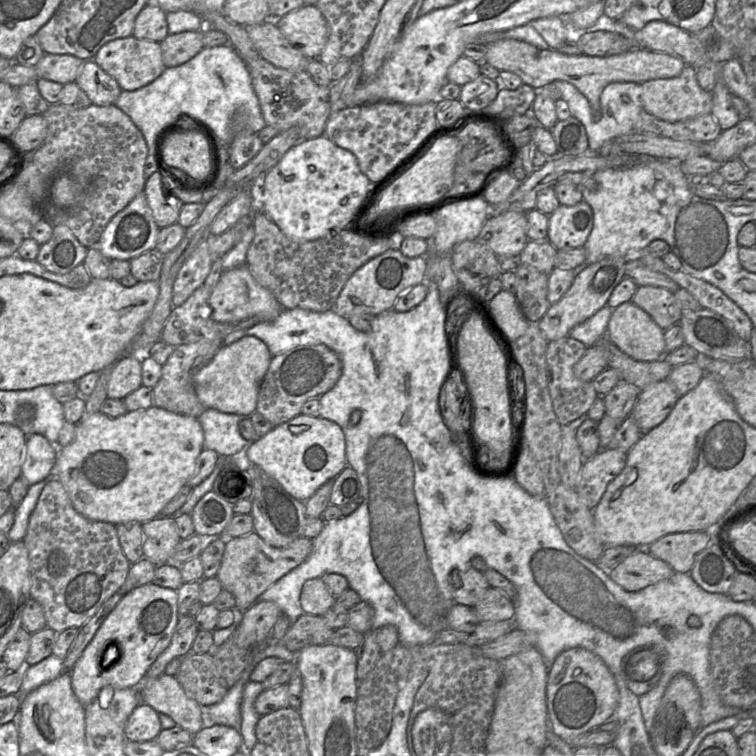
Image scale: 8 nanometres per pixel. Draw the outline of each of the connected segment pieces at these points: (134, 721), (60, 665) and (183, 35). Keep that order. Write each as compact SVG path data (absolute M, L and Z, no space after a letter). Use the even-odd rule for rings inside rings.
M142 702L128 718L125 726L125 740L133 742L156 740L161 730L157 711Z
M52 654L35 665L25 666L22 671L23 681L17 694L21 699L41 685L60 676L65 671L64 660Z
M184 31L168 34L160 42L166 68L179 66L197 55L203 48L202 31Z

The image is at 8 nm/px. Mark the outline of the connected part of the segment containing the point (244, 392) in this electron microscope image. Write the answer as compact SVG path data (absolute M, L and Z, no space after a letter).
M244 336L230 345L222 345L213 359L193 378L195 393L199 401L206 409L249 417L256 411L259 388L272 357L267 345L255 336Z

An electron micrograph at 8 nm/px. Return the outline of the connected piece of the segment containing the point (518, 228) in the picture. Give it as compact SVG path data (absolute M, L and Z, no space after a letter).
M507 211L488 217L476 240L488 246L496 255L518 257L529 241L526 213L522 211Z

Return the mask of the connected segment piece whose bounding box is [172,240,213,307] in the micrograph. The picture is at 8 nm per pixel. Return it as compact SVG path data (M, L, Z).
M202 241L180 268L173 284L172 305L182 305L191 294L202 286L211 270L213 256L207 241Z

